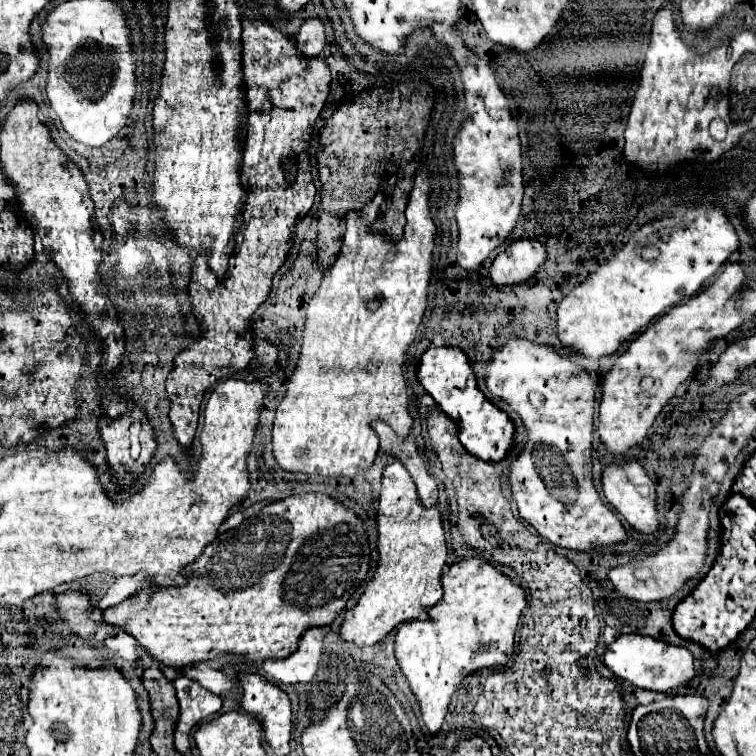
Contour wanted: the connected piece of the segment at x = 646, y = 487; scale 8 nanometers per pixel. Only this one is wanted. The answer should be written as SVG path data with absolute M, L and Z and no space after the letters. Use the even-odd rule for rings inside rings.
M636 461L610 463L602 467L602 493L608 503L640 533L658 531L658 513L656 513L656 489L646 471Z

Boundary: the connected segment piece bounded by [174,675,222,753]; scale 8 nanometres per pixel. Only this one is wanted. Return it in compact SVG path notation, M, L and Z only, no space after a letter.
M178 675L174 681L176 697L180 703L180 717L174 731L174 747L180 753L186 753L190 747L190 731L192 727L208 715L214 715L222 707L222 699L212 691L204 689L196 681L186 675Z

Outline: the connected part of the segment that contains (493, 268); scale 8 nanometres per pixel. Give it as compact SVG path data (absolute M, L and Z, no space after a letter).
M516 239L516 241L512 241L512 245L508 249L500 251L494 257L494 261L490 265L490 279L496 285L518 285L518 283L526 281L528 277L532 277L544 261L546 261L546 249L542 243L530 241L530 239Z

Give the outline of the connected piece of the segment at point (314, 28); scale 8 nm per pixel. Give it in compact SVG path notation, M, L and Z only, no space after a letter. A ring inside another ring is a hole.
M308 19L302 25L296 41L298 41L298 49L304 57L308 57L308 59L310 57L322 57L322 49L324 49L324 41L326 41L322 21Z

